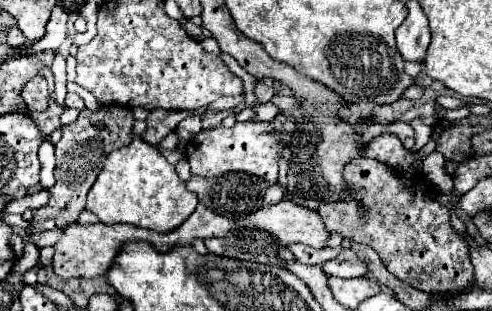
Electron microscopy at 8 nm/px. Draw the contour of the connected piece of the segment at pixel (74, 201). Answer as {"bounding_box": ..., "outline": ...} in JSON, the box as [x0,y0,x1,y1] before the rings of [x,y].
{"bounding_box":[28,106,134,234],"outline":[[[104,106],[98,114],[82,110],[74,124],[62,128],[62,140],[56,144],[56,168],[54,168],[56,184],[46,188],[50,192],[50,200],[46,206],[34,210],[32,228],[28,230],[28,234],[60,230],[64,226],[78,222],[78,216],[86,208],[86,194],[96,182],[96,176],[100,174],[106,156],[112,150],[118,150],[132,142],[132,126],[134,116],[130,108]]]}

